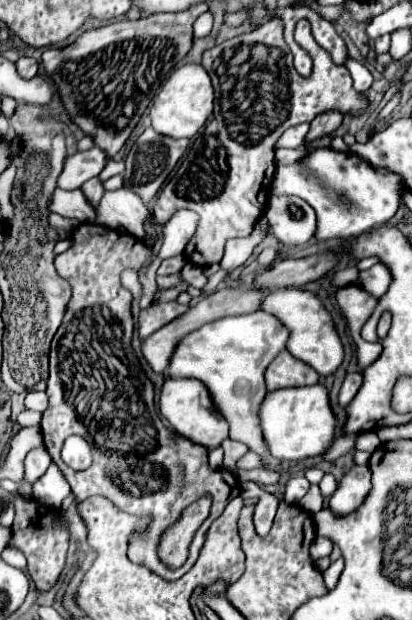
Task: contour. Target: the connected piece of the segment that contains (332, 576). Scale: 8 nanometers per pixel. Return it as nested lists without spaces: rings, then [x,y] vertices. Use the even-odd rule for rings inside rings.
[[[340,557],[338,561],[334,561],[334,563],[322,573],[322,575],[324,575],[324,583],[326,583],[328,589],[334,589],[334,587],[336,587],[342,569],[344,569],[344,559]]]

